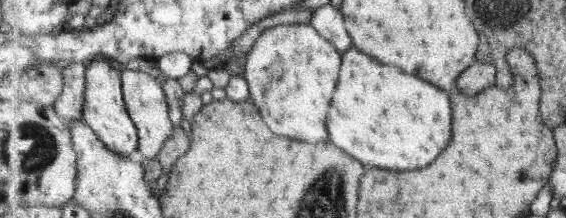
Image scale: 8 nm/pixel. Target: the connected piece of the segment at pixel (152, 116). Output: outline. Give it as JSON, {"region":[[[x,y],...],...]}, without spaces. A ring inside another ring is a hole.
{"region":[[[133,65],[121,72],[125,103],[138,129],[139,152],[146,159],[159,159],[162,147],[173,136],[175,127],[168,116],[168,102],[162,88],[162,80],[158,77],[141,72]]]}

